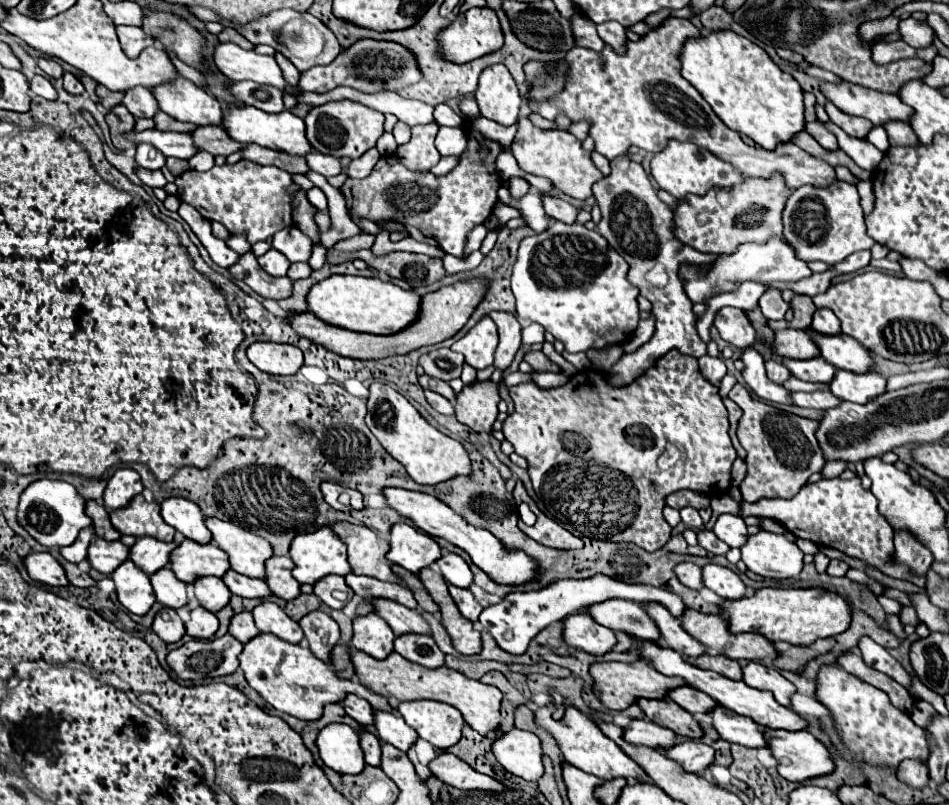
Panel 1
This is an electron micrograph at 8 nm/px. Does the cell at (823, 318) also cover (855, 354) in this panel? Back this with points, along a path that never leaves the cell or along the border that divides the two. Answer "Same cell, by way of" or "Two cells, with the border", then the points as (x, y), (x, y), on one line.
Two cells, with the border (810, 329), (816, 331), (816, 333), (819, 333), (820, 335), (834, 336), (841, 335), (841, 333)

